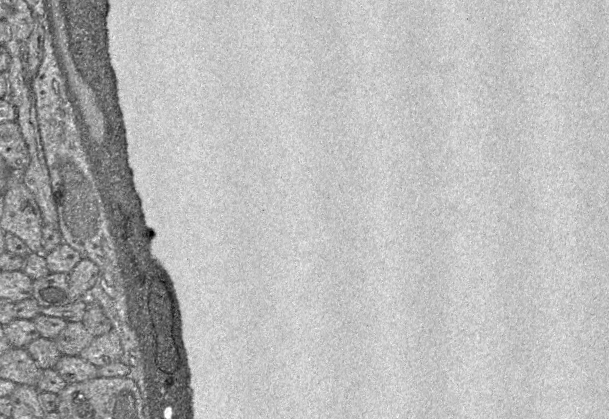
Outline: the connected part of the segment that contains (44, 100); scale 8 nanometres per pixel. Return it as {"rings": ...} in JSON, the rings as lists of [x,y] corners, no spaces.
{"rings":[[[47,21],[45,23],[42,60],[31,81],[31,90],[57,210],[58,229],[63,242],[76,250],[81,258],[91,260],[98,267],[98,275],[88,292],[88,299],[95,301],[101,307],[112,330],[118,335],[122,348],[120,361],[128,366],[127,376],[136,383],[141,399],[148,400],[139,341],[127,318],[124,283],[117,263],[110,225],[84,150],[82,129],[53,51]]]}

